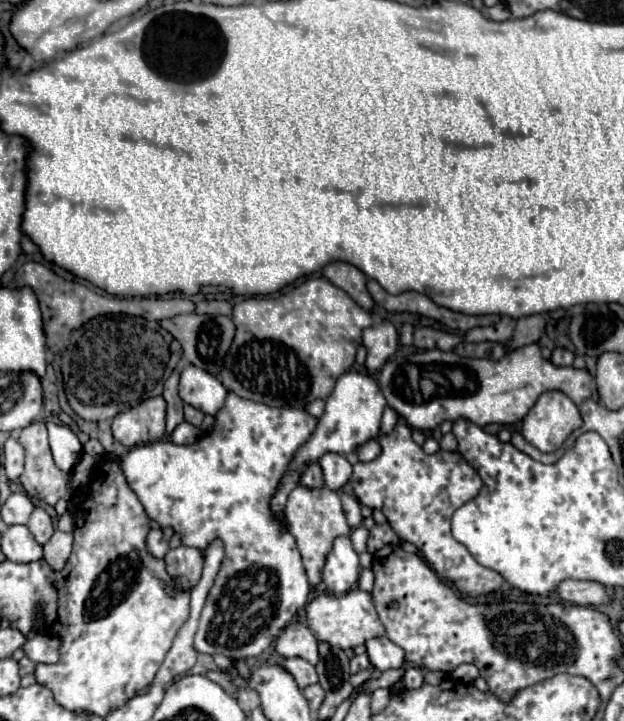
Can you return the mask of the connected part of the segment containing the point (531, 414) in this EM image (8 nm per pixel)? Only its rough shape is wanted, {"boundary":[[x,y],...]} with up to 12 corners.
{"boundary":[[546,391],[522,419],[522,435],[550,453],[580,427],[578,407]]}

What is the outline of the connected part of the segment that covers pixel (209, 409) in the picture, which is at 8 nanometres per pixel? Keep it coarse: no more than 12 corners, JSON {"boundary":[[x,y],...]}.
{"boundary":[[188,363],[180,375],[184,403],[214,415],[228,391]]}

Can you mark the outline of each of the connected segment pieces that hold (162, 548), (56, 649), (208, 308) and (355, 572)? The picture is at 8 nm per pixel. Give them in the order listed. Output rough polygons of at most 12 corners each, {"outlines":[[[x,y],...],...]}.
{"outlines":[[[150,529],[148,551],[164,557],[170,545],[162,529]],[[38,633],[22,649],[34,663],[60,661],[60,639]],[[198,301],[198,313],[232,315],[228,301]],[[350,537],[334,539],[322,581],[344,595],[360,577]]]}

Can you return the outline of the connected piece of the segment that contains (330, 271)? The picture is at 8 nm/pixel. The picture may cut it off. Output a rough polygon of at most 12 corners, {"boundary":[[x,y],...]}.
{"boundary":[[334,261],[322,275],[344,289],[362,309],[374,309],[366,275],[354,265]]}

